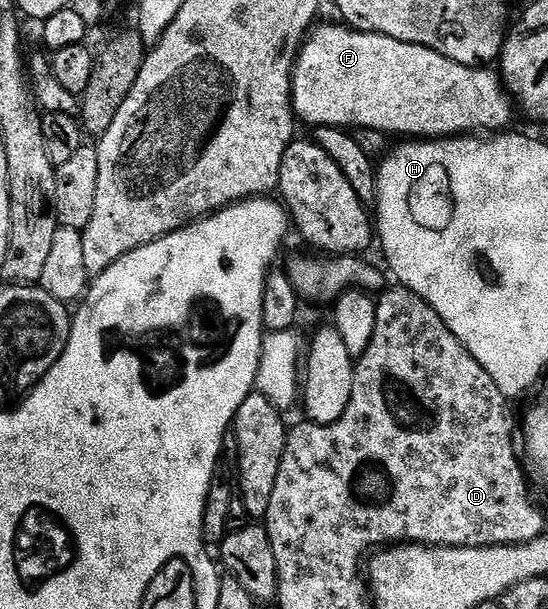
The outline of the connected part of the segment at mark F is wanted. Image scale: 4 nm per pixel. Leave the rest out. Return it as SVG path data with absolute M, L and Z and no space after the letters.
M340 22L322 24L309 31L304 45L300 47L300 54L296 57L296 66L292 69L292 111L303 123L305 120L306 123L312 124L311 126L345 130L369 128L370 130L378 130L382 134L393 132L394 135L400 136L396 138L459 138L469 134L500 134L507 129L504 127L511 122L514 100L506 91L503 79L495 71L484 66L471 68L465 64L454 62L421 44L407 44L377 32L357 32Z

